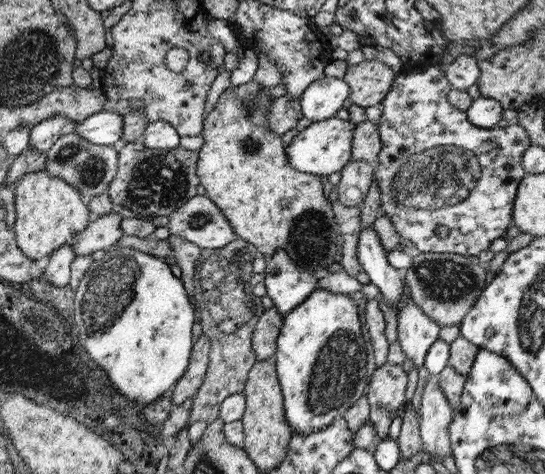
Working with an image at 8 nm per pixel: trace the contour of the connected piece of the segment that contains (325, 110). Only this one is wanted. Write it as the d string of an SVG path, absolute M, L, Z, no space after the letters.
M321 76L314 79L298 97L301 115L311 121L331 119L348 99L349 88L342 78Z

